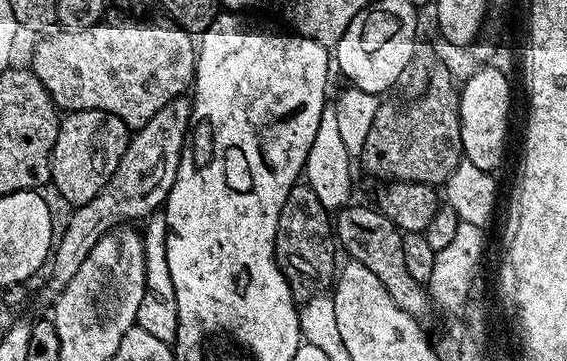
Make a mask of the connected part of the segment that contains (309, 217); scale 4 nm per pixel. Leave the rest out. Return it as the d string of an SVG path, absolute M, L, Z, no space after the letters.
M307 183L293 185L288 192L287 202L280 212L273 249L277 267L284 275L295 301L307 302L332 286L337 274L335 231L329 211Z

